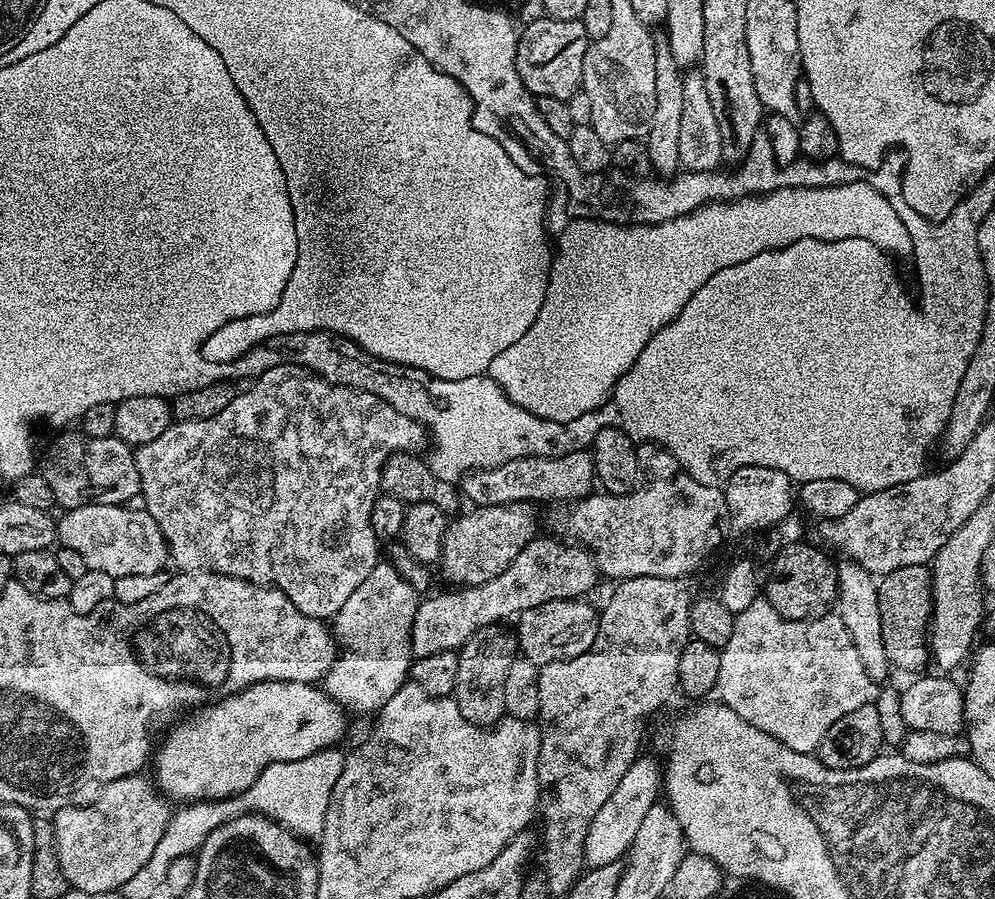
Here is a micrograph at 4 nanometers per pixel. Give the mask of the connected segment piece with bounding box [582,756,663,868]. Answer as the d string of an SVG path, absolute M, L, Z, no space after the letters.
M646 756L637 757L626 772L617 790L610 794L602 809L591 822L584 843L583 857L589 867L601 868L604 865L617 863L628 853L646 814L659 801L662 792L662 768Z

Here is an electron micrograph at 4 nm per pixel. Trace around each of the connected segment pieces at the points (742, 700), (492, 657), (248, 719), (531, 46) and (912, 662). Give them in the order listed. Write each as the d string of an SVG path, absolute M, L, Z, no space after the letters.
M759 598L752 602L746 610L735 615L733 634L730 636L730 640L723 644L720 654L720 669L718 670L716 688L718 693L720 692L719 699L728 707L733 708L742 718L746 718L746 722L750 722L754 726L758 726L758 730L778 738L786 746L790 746L790 750L812 754L819 749L830 726L834 726L834 722L838 722L838 718L850 714L850 710L858 710L858 706L869 703L874 692L874 683L868 676L866 667L862 664L858 649L852 641L850 630L843 624L842 617L837 614L825 614L814 620L788 620L767 598Z
M492 624L478 630L459 649L460 673L454 699L464 709L465 718L481 726L495 726L506 716L506 674L517 663L518 640L504 628L507 627Z
M267 680L225 696L228 696L225 700L209 708L197 707L197 712L189 720L182 721L165 738L164 749L155 753L154 780L167 795L172 794L178 800L194 800L190 802L228 802L231 796L243 797L249 789L256 788L258 781L273 765L310 758L315 752L331 749L339 745L336 743L348 728L349 717L345 709L334 704L323 687L316 684Z
M543 18L524 24L516 41L516 69L533 96L568 100L581 91L582 62L590 41L582 22Z
M919 564L918 566L906 566L902 570L894 570L890 574L886 574L879 581L879 594L878 594L878 606L880 607L881 614L881 634L882 642L885 643L886 658L889 659L891 667L898 670L901 668L904 672L916 672L912 674L920 674L925 671L924 663L929 663L930 651L929 651L929 631L930 621L932 618L932 569L931 567Z

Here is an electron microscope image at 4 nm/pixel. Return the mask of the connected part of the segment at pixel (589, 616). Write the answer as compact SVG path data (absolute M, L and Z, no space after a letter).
M583 599L551 600L519 617L519 639L522 641L522 652L532 662L574 659L583 652L591 652L600 635L600 617L597 609L583 604Z

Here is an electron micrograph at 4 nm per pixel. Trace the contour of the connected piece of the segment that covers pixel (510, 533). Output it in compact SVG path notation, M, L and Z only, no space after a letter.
M528 502L485 508L476 506L465 516L457 515L448 525L438 557L438 569L452 583L449 585L469 588L498 578L498 574L518 558L521 550L537 539L536 514L532 508Z

